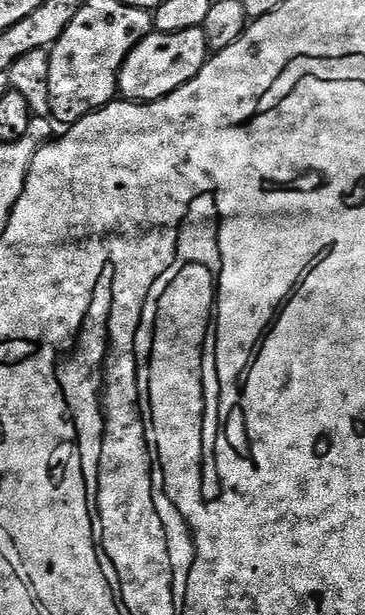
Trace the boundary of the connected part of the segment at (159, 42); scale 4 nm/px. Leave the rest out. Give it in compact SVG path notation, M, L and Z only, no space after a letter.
M201 26L185 28L185 32L152 32L129 52L119 73L119 94L128 102L152 102L177 92L181 84L189 84L207 63L209 51Z

